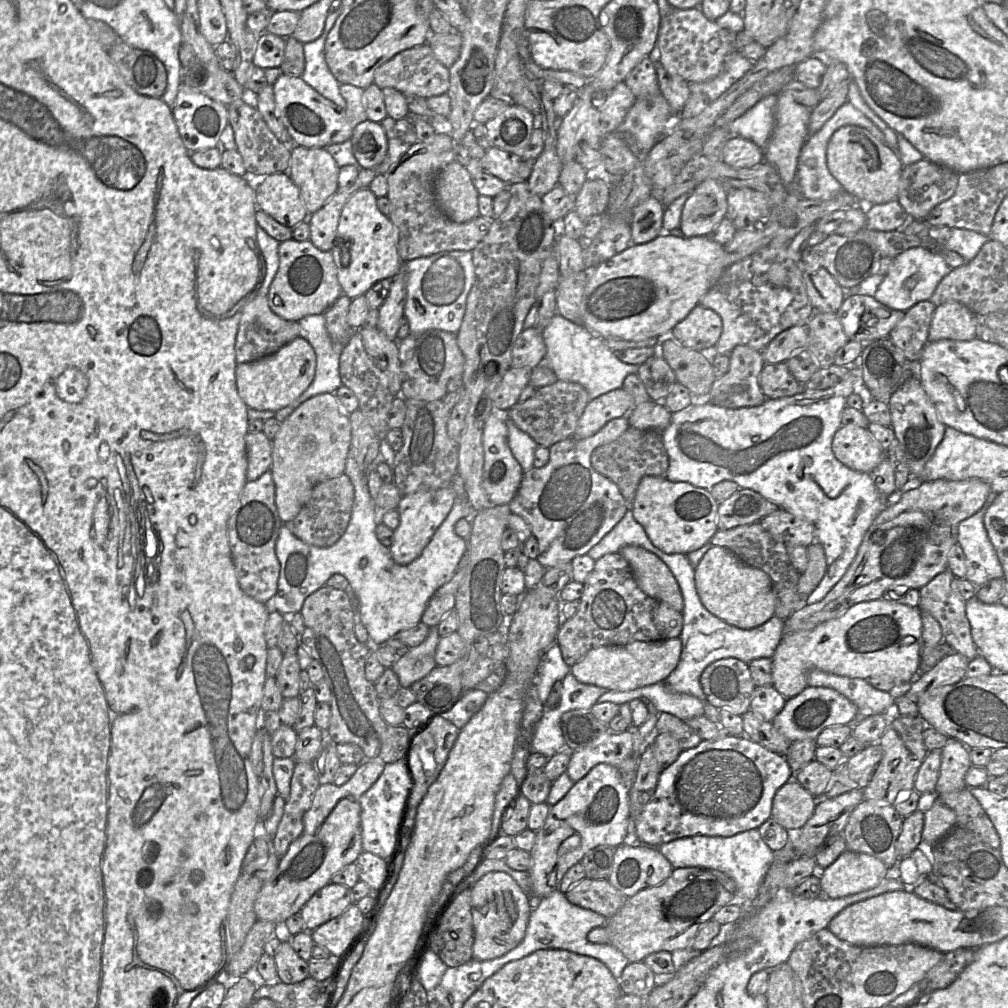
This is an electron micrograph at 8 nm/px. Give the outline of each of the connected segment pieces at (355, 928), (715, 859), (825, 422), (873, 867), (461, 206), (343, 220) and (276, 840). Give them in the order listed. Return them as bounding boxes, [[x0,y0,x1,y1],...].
[[311,903,365,959],[659,828,775,906],[662,361,890,605],[819,850,889,898],[434,161,479,223],[331,189,404,299],[271,762,319,858]]

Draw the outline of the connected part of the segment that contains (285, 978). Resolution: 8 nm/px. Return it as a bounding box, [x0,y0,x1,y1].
[274,936,309,984]

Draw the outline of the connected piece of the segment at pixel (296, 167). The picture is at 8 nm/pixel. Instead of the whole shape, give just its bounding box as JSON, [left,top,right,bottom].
[288,147,340,214]

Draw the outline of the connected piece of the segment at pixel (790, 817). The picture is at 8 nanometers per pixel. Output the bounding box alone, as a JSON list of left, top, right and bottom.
[771,778,815,831]

